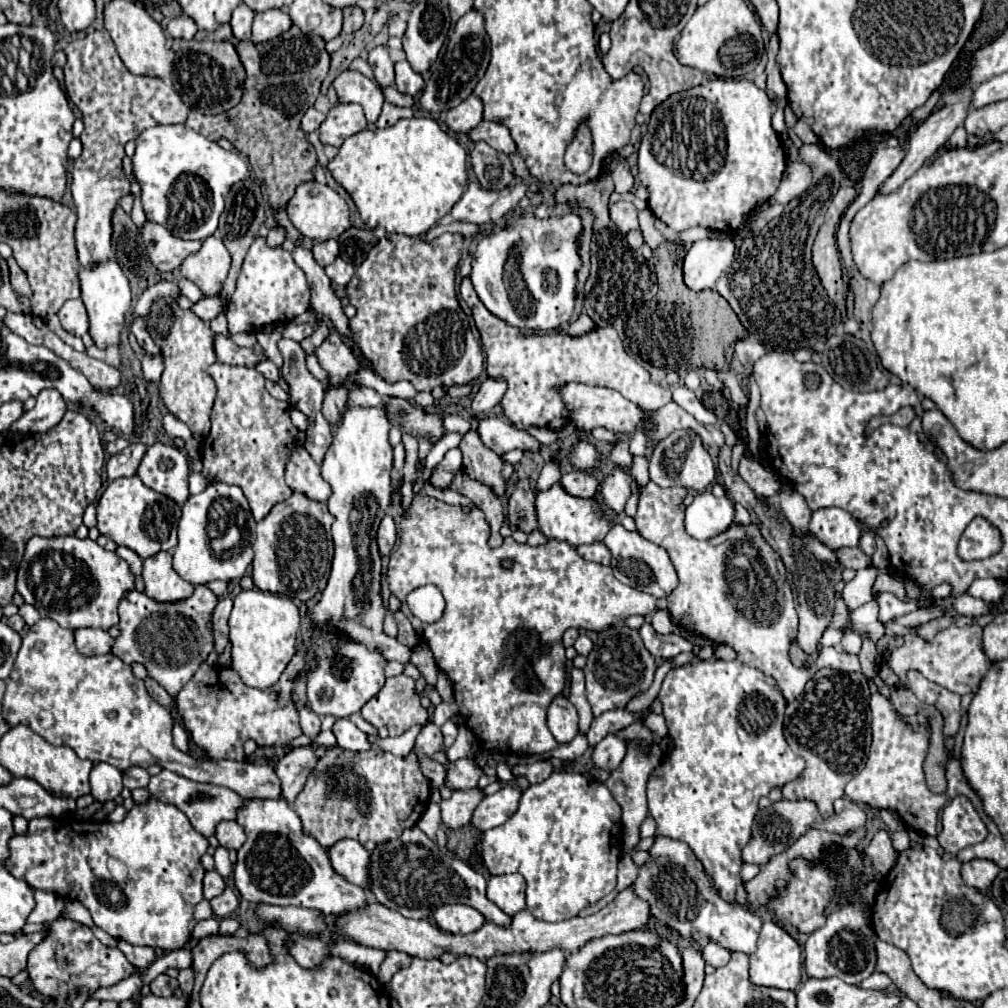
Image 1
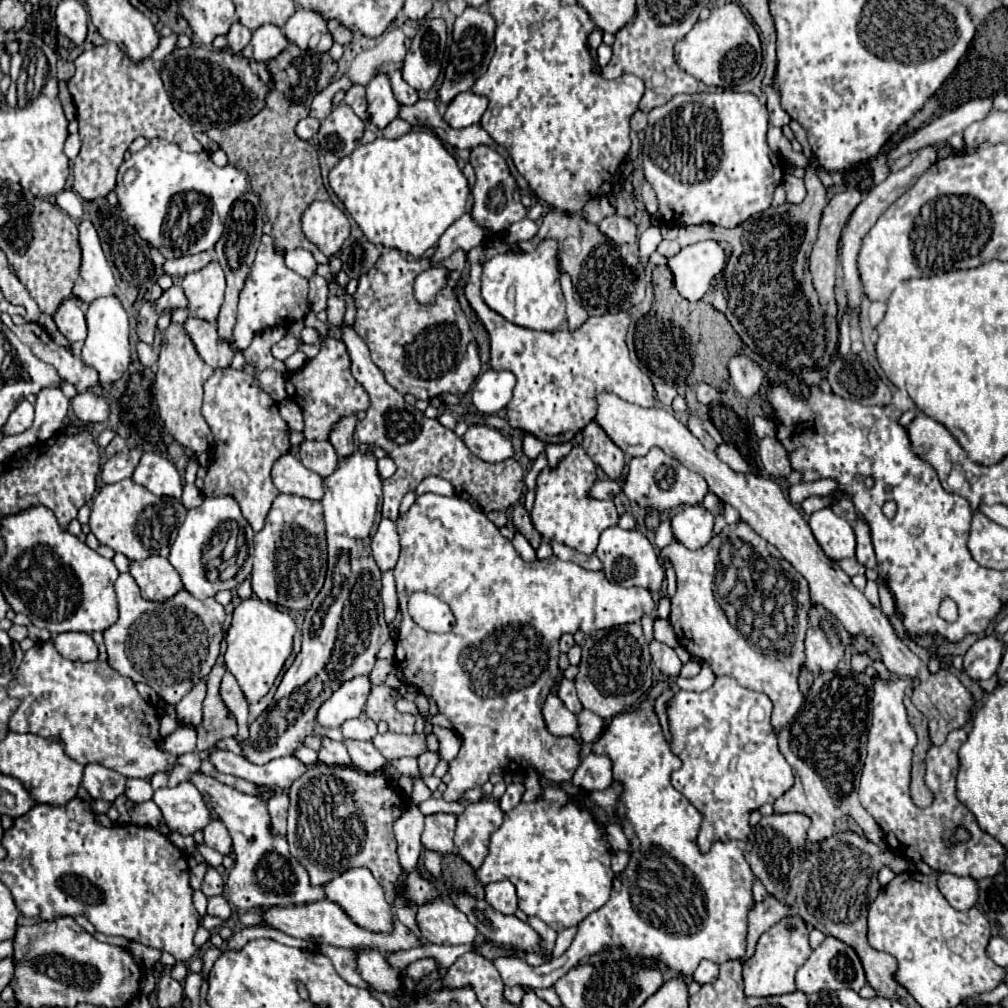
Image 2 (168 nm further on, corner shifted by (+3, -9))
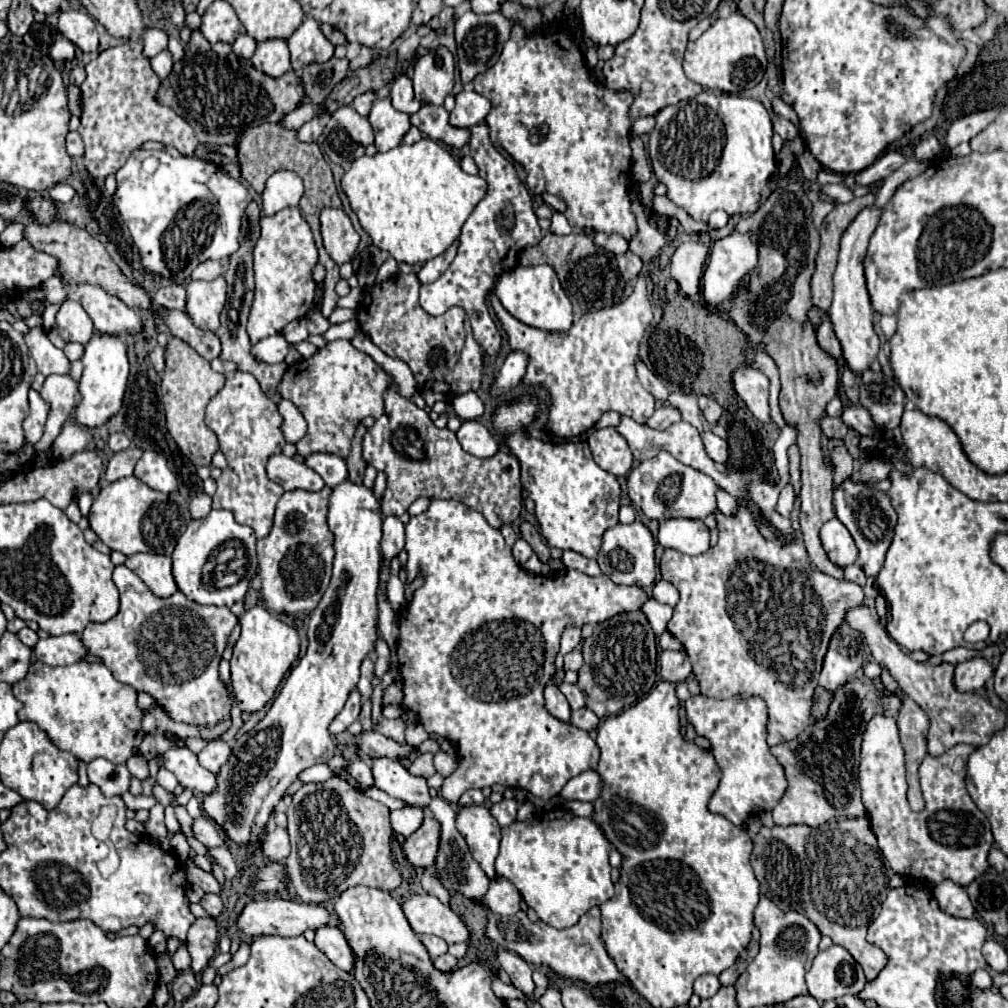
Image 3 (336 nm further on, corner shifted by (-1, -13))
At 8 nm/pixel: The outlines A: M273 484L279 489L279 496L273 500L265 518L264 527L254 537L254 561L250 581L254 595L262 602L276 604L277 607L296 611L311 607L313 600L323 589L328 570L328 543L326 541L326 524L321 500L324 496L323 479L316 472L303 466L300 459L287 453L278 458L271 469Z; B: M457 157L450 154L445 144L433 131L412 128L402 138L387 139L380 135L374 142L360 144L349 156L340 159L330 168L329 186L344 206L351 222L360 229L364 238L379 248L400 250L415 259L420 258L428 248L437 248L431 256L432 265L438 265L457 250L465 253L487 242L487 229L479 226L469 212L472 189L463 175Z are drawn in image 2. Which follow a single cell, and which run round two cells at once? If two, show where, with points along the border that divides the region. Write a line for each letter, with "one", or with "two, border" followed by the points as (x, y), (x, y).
A: two, border (279, 493), (289, 493), (319, 501)
B: two, border (468, 212), (461, 215), (438, 238), (436, 245)

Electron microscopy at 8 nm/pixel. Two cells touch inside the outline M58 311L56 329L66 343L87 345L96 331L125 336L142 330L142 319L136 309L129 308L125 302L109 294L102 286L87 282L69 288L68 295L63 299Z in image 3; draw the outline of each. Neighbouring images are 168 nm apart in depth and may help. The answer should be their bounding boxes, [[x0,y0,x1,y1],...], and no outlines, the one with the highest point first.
[[65,284,142,334],[56,299,96,345]]

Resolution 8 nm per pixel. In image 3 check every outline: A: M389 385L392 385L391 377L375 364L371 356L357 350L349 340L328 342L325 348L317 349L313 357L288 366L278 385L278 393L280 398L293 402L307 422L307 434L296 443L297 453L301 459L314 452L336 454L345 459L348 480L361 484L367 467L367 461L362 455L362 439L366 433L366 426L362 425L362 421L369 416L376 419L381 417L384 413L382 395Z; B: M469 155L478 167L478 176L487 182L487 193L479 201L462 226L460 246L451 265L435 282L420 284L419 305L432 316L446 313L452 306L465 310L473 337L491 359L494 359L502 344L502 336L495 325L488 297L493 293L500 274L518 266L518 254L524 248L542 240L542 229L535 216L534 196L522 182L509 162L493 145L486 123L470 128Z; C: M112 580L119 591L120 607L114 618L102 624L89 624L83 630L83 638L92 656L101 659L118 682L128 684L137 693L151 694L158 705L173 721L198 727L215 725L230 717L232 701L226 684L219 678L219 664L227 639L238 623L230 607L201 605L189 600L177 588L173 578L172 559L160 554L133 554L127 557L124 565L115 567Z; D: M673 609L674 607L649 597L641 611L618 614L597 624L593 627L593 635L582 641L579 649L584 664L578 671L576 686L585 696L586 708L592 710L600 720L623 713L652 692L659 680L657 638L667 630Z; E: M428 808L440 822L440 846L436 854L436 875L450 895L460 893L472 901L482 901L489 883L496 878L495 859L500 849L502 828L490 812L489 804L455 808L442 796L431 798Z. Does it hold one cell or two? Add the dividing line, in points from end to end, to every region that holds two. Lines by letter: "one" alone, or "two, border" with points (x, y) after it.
A: two, border (361, 423), (356, 426), (346, 459)
B: one
C: two, border (124, 565), (153, 594), (159, 597), (166, 597), (178, 591)
D: two, border (641, 610), (649, 624), (656, 638)
E: two, border (457, 810), (455, 813), (455, 827), (466, 843), (472, 858), (491, 879)

